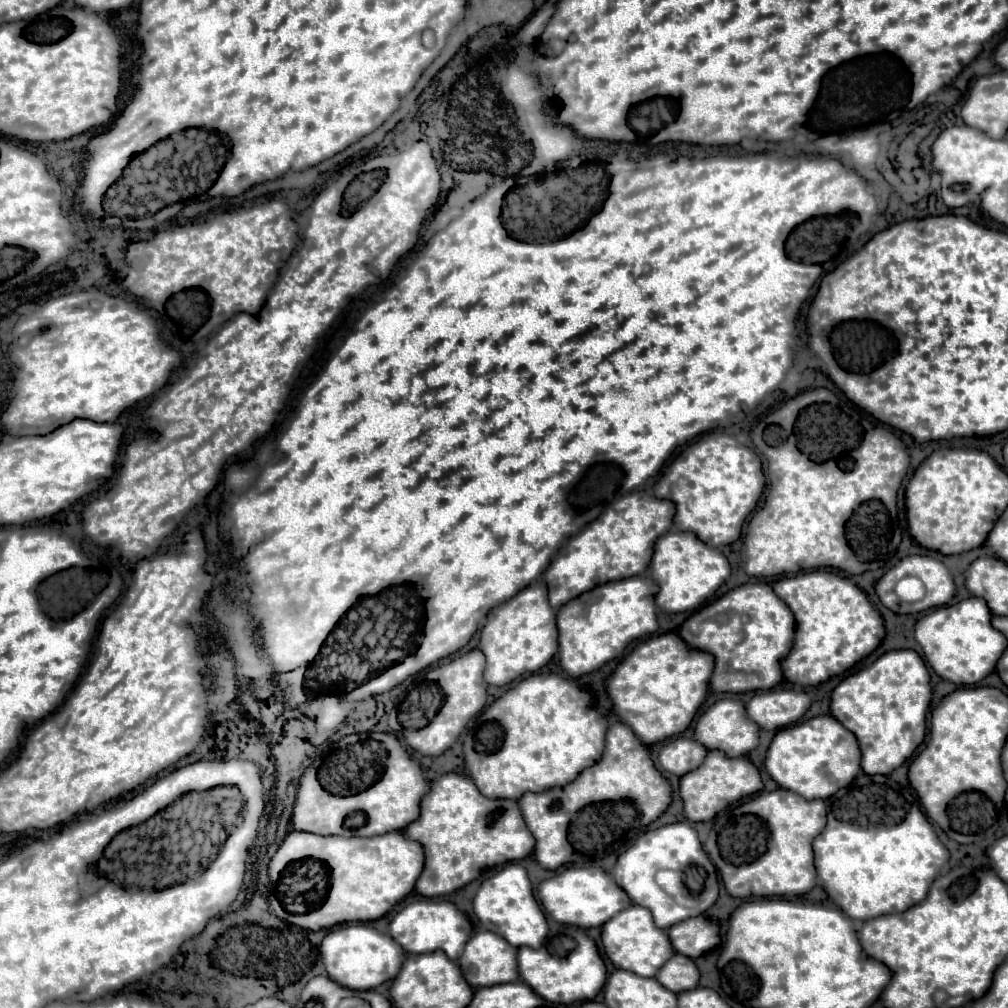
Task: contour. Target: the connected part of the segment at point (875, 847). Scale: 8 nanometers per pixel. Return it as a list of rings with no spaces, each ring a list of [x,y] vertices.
[[[860,773],[850,787],[826,799],[826,805],[828,825],[812,843],[816,871],[828,897],[850,919],[896,915],[926,899],[930,883],[950,853],[922,813],[910,785],[886,775]]]

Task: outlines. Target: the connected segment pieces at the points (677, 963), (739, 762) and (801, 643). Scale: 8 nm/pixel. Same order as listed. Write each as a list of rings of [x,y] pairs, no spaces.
[[[676,953],[672,959],[668,959],[664,963],[664,967],[658,971],[656,979],[664,987],[668,987],[670,991],[680,993],[680,991],[688,991],[688,989],[698,987],[700,971],[690,957],[682,955],[682,953]]]
[[[708,751],[704,763],[680,779],[684,815],[690,821],[710,821],[716,813],[724,811],[728,805],[740,801],[742,797],[758,793],[762,787],[764,785],[762,785],[760,773],[750,759],[746,757],[732,759],[732,757],[726,757],[724,751]]]
[[[830,571],[800,572],[775,581],[774,591],[780,599],[784,599],[784,603],[792,609],[792,613],[796,617],[794,645],[792,645],[788,657],[782,661],[784,677],[794,685],[814,687],[814,685],[828,681],[834,675],[848,671],[860,659],[868,657],[880,645],[882,637],[886,637],[884,619],[882,619],[880,611],[872,605],[868,595],[856,583],[852,583],[848,577],[830,573]]]

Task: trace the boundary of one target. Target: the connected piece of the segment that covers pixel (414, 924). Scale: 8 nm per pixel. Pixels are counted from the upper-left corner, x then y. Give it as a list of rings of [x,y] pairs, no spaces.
[[[420,899],[408,903],[394,915],[394,919],[388,925],[388,935],[394,935],[394,939],[398,939],[398,943],[402,943],[402,947],[406,947],[408,953],[434,953],[442,949],[446,957],[454,961],[464,951],[470,933],[472,933],[470,919],[454,903],[436,899]]]

